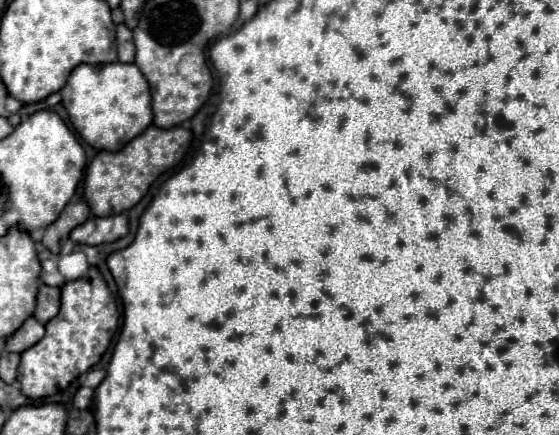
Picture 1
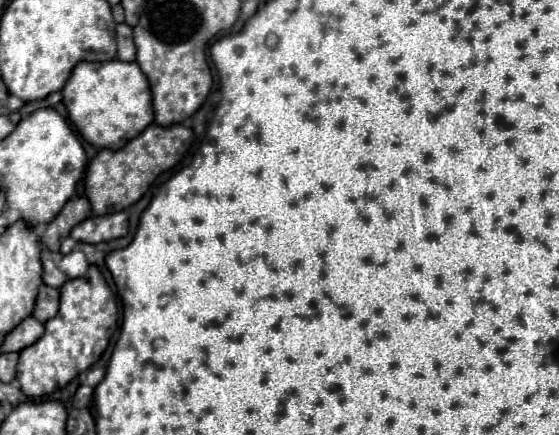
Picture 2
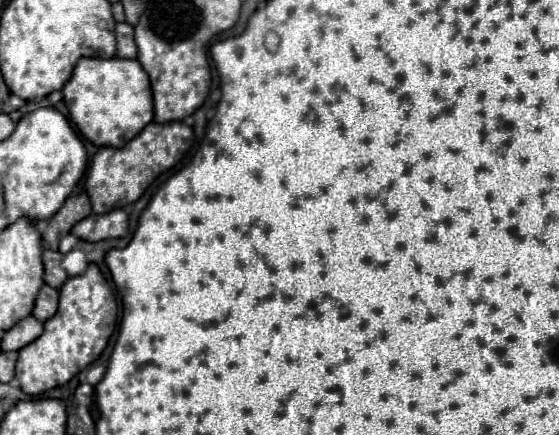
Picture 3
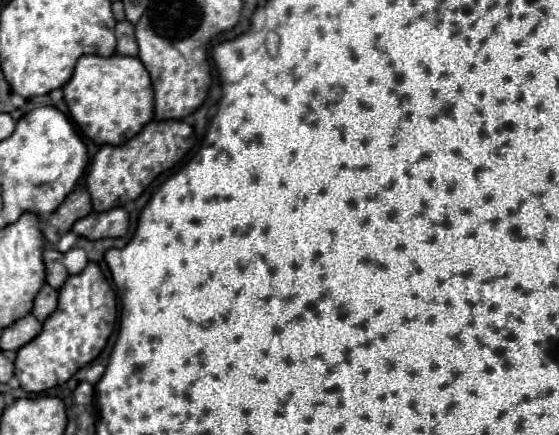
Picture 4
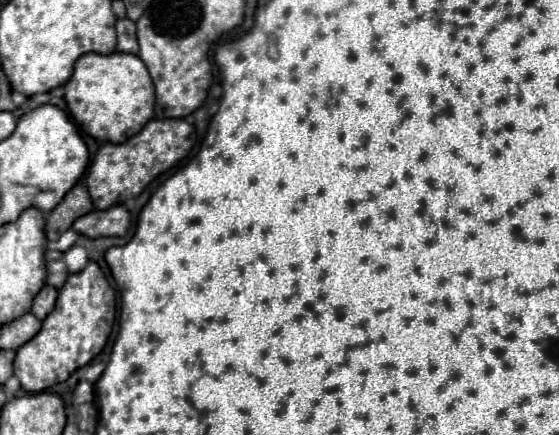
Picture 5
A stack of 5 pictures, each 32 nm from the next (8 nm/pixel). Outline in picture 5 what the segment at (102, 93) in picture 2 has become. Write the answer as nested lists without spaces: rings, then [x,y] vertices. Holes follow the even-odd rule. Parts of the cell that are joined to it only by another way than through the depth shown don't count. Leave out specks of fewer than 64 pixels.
[[[84,54],[64,86],[64,100],[80,128],[98,142],[124,144],[154,118],[154,86],[144,62],[134,54]]]

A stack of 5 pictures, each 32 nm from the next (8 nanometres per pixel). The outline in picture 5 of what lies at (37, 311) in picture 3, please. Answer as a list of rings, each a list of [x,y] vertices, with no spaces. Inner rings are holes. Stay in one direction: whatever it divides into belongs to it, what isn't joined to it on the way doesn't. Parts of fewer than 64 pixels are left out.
[[[44,284],[44,288],[34,298],[34,304],[32,304],[30,312],[38,320],[44,320],[44,316],[48,316],[48,312],[52,312],[52,308],[56,306],[56,296],[58,296],[58,290],[54,286],[50,286],[50,284]]]

